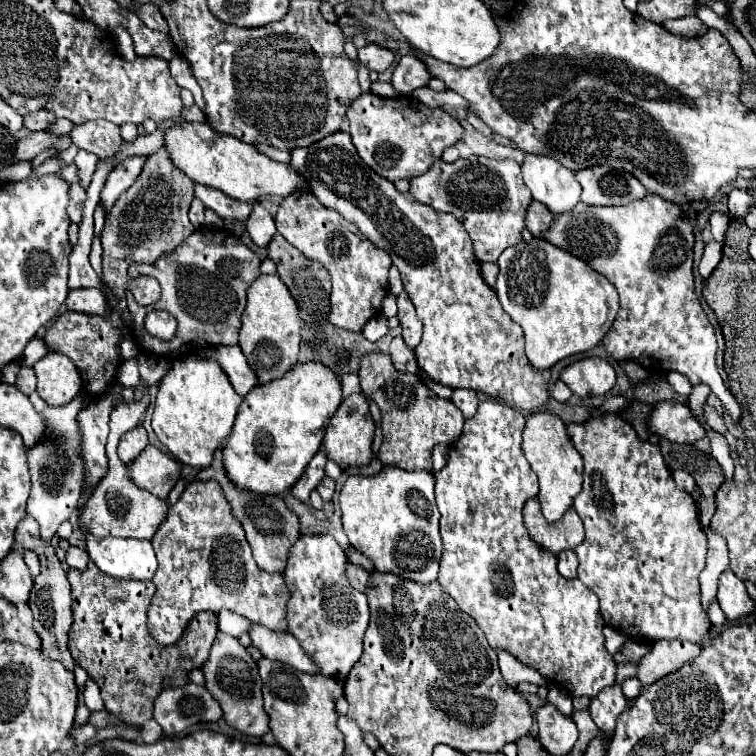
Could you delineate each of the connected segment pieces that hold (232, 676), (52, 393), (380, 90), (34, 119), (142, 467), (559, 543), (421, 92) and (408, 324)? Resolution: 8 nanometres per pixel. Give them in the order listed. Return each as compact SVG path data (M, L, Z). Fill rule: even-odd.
M218 633L216 641L212 645L210 657L206 659L206 663L200 669L206 679L204 687L220 703L220 707L224 711L224 719L230 727L238 729L244 735L252 735L252 737L262 737L264 733L270 731L268 715L262 707L262 681L260 681L256 663L236 637Z
M48 353L34 365L34 371L38 379L36 393L48 405L58 407L70 403L82 387L80 371L62 353Z
M376 81L376 83L372 83L372 89L370 91L376 93L376 95L380 95L380 97L388 97L388 99L398 97L398 91L394 91L390 87L390 81Z
M38 111L24 117L24 127L30 131L44 131L56 121L56 115L52 111Z
M148 445L138 459L128 463L128 471L134 485L150 491L158 499L166 499L180 477L180 465L154 445Z
M528 499L524 505L524 525L530 537L540 545L558 555L566 549L576 549L584 539L584 527L574 509L570 509L562 521L548 523L542 517L538 499Z
M428 86L414 90L412 97L433 109L440 108L447 104L458 109L466 109L469 106L469 103L464 98L453 91L446 90L437 92Z
M404 291L398 295L398 319L400 319L404 341L414 349L422 337L422 321L416 317L414 305Z

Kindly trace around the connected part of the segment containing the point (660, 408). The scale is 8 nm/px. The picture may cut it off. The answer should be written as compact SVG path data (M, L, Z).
M662 401L650 415L650 431L676 443L696 443L706 435L690 409L678 401Z

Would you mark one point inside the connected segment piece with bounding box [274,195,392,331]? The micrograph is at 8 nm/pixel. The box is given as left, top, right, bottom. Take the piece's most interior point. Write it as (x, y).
(359, 271)

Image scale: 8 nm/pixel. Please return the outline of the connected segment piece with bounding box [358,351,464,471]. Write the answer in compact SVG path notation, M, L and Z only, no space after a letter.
M378 351L368 353L368 355L364 355L360 359L358 377L360 377L362 393L368 399L372 399L382 411L382 437L384 437L384 443L382 443L380 453L378 453L380 463L384 467L394 465L394 467L400 467L400 469L406 469L406 471L414 471L414 469L416 471L432 471L432 449L436 445L440 445L440 443L452 445L458 439L458 435L462 433L462 425L464 425L462 411L458 411L458 407L454 407L452 401L446 401L446 399L434 395L434 391L430 391L418 375L396 371L396 367L392 365L390 355L384 355L384 353L378 353Z

